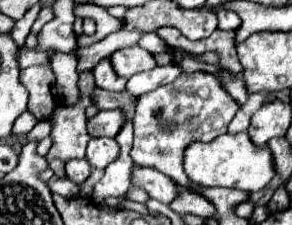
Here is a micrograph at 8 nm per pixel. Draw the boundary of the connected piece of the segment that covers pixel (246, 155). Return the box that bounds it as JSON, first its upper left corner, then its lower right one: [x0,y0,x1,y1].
[184,132,276,192]

